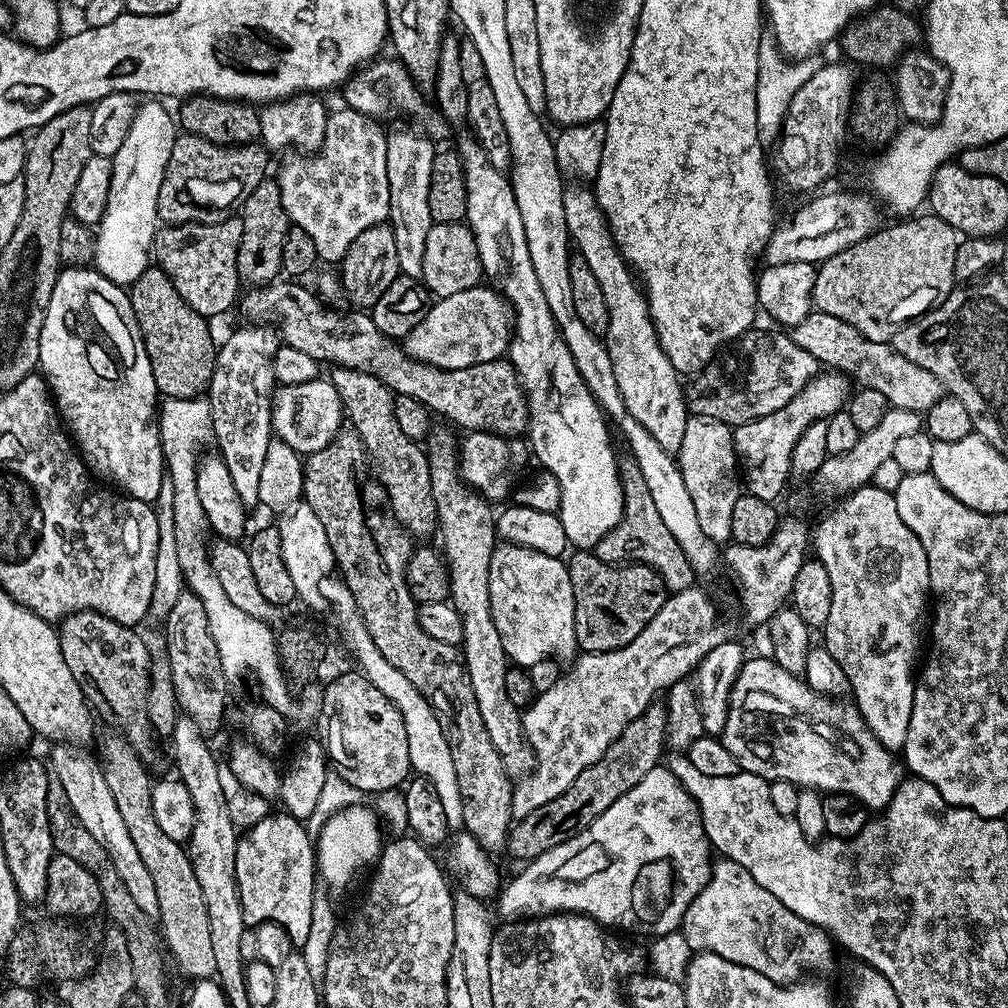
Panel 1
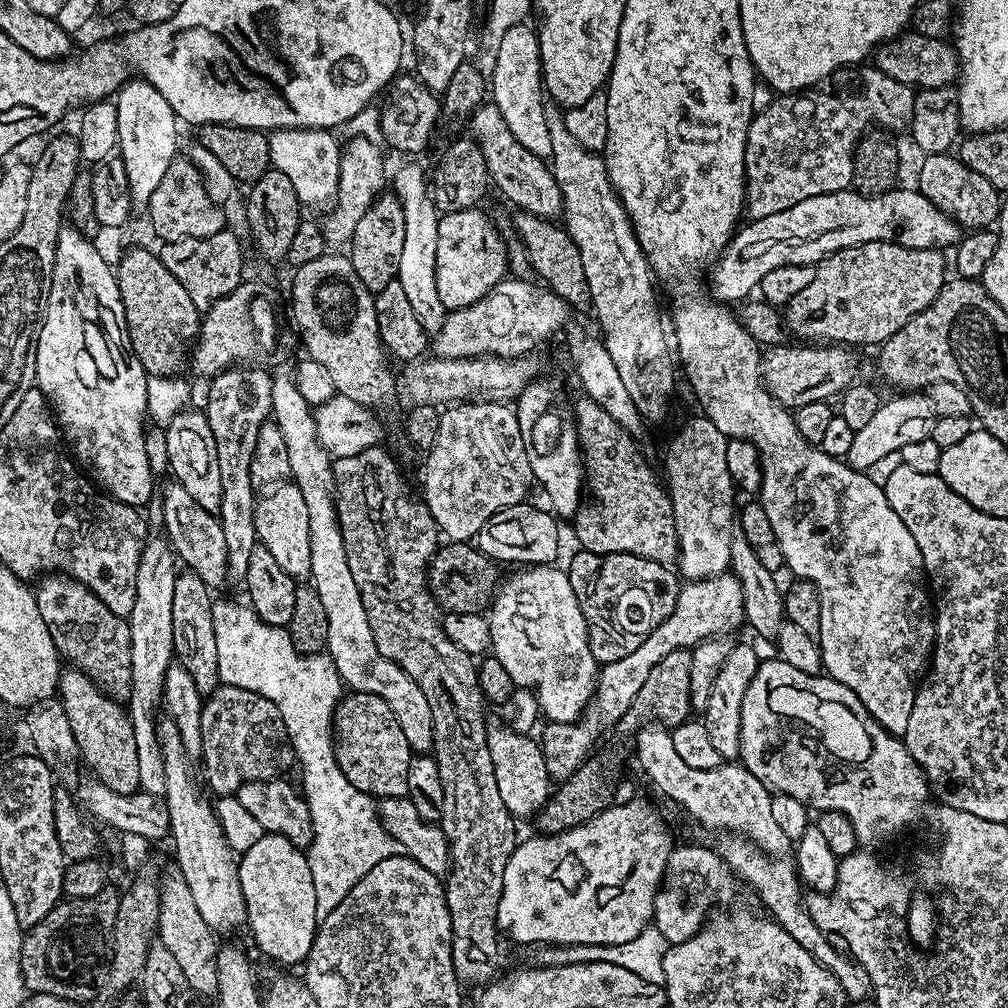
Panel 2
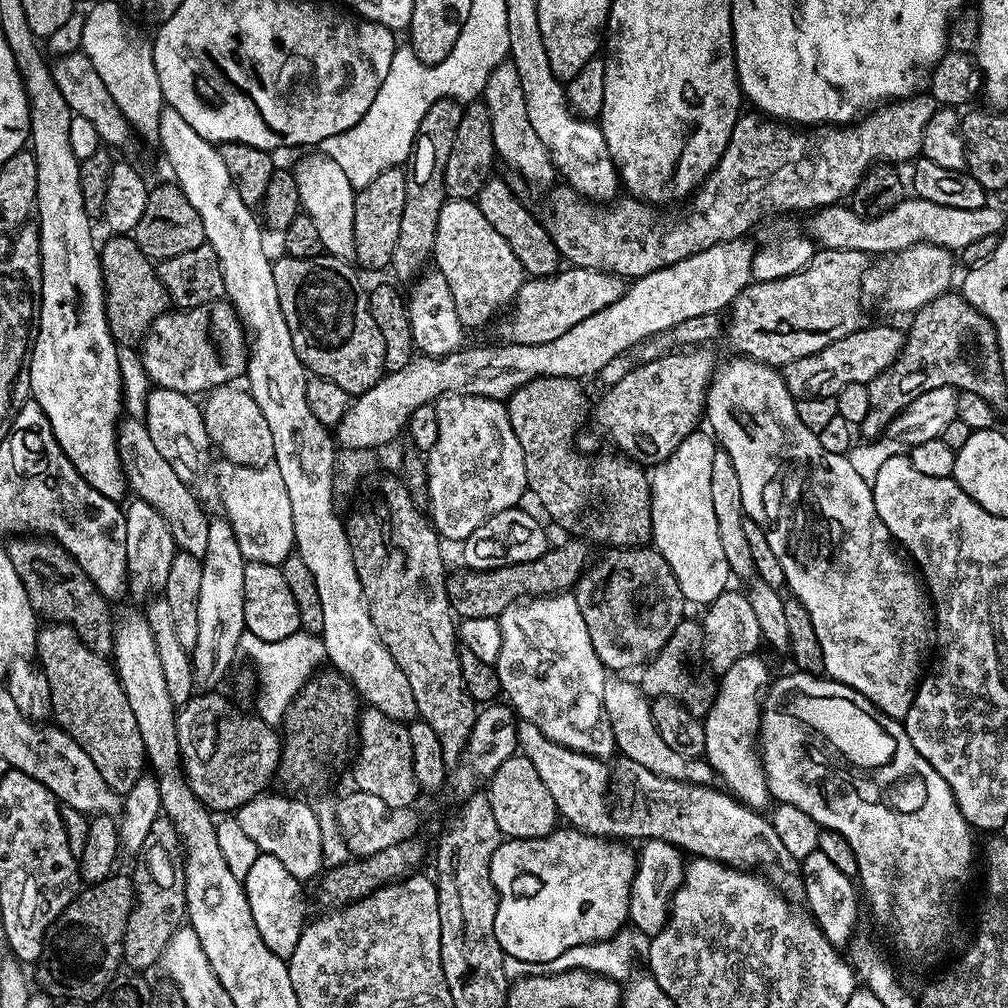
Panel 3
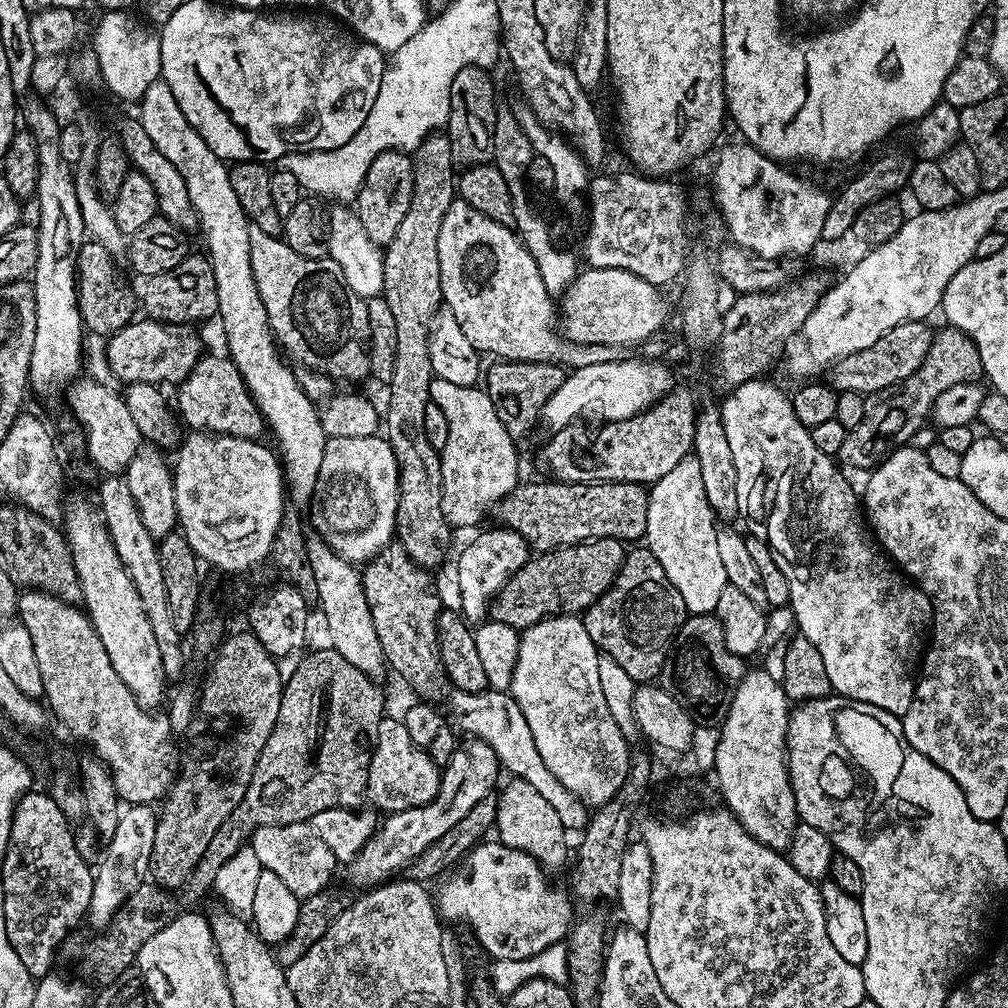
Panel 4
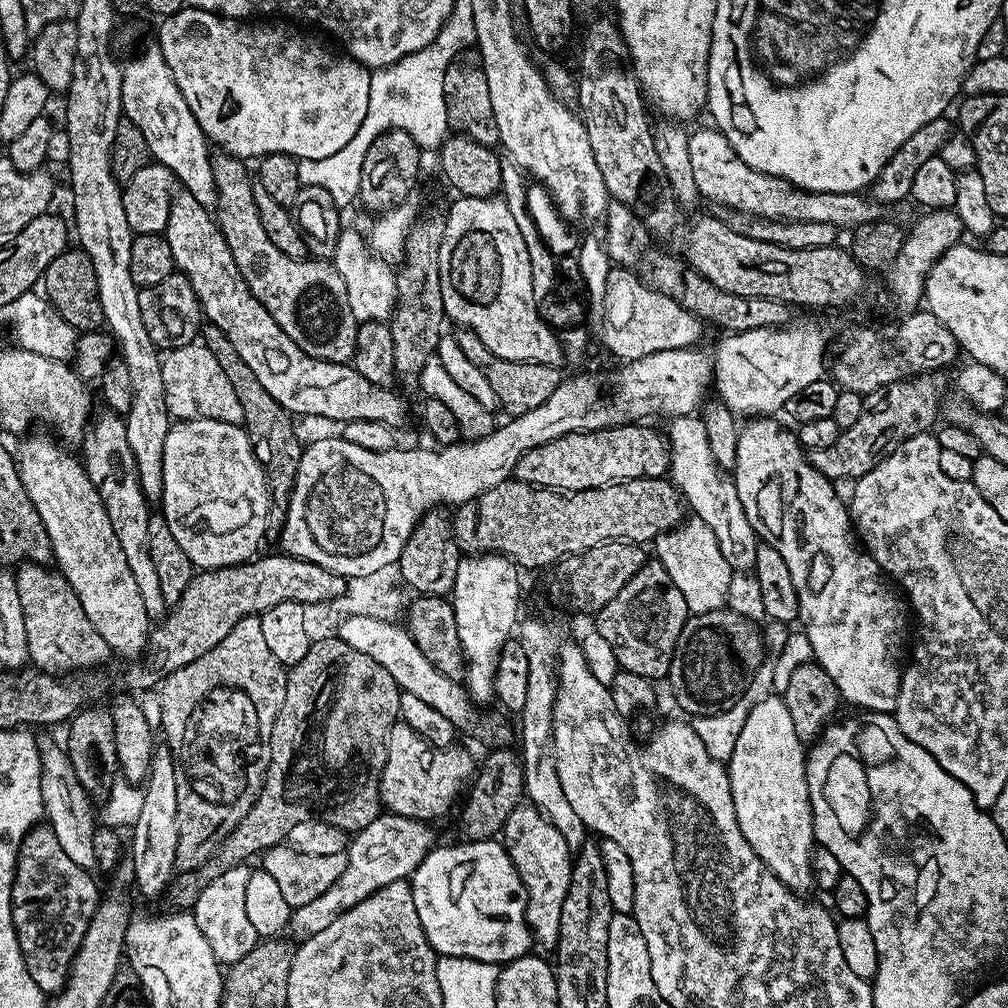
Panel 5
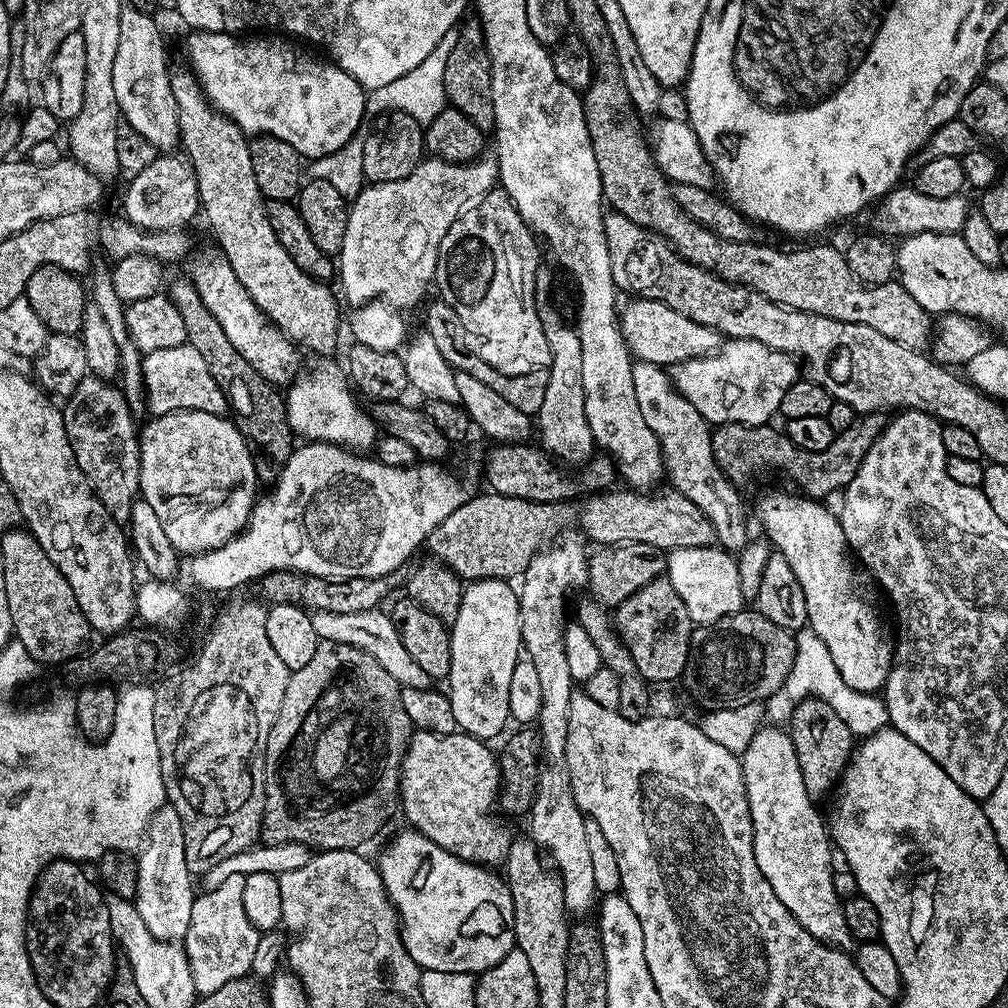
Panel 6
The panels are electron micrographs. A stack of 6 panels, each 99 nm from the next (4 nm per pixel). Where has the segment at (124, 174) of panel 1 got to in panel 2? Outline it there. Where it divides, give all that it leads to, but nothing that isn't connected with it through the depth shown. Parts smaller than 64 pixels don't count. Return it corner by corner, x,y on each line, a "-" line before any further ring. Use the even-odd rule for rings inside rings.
132,78
121,84
120,91
115,93
114,103
118,120
118,155
126,166
126,178
130,178
132,202
136,206
147,206
170,162
177,159
178,117
170,102
166,102
166,98
162,98
162,94
158,94
158,90
143,78

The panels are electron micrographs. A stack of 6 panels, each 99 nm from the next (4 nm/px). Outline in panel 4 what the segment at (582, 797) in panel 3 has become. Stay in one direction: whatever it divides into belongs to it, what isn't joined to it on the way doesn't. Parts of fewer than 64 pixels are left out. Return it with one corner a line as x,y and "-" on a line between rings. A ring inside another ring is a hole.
452,690
447,693
447,702
449,708
447,711
455,727
461,733
468,732
464,734
479,740
483,747
494,750
494,754
500,760
501,769
509,777
530,782
530,786
534,786
534,790
538,790
538,794
542,794
542,798
546,798
546,802
554,806
554,811
558,813
565,830
572,828
582,830
588,825
589,805
570,790
566,790
566,786
562,786
562,782
558,782
558,778
546,768
546,762
542,762
542,754
538,754
538,746
534,746
534,734
530,734
530,725
526,723
526,718
512,695
508,692
491,690
482,692

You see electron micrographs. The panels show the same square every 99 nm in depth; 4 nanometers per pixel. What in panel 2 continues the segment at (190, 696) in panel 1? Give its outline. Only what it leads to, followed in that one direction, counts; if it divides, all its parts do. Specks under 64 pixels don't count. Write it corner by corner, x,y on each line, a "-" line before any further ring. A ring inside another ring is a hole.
184,570
177,575
174,582
172,650
178,663
186,666
190,678
194,678
194,686
198,686
201,694
209,694
221,685
218,674
218,642
214,638
213,603
213,593
208,584
202,582
202,578
198,578
198,574

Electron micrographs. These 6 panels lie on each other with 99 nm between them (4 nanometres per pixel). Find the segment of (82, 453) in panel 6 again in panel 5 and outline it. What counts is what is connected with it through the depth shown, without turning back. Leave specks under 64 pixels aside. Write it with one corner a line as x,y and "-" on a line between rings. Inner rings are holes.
104,410
104,413
95,420
96,417
87,425
82,441
84,469
90,482
94,482
94,490
98,490
98,498
102,498
102,506
106,506
110,526
114,526
114,534
118,534
118,543
122,545
126,563
134,573
138,594
142,594
142,602
146,602
146,614
150,618
163,617
166,605
162,598
158,574
154,571
154,562
150,559
148,545
150,502
145,498
138,482
136,463
130,454
130,442
126,442
124,420
111,410

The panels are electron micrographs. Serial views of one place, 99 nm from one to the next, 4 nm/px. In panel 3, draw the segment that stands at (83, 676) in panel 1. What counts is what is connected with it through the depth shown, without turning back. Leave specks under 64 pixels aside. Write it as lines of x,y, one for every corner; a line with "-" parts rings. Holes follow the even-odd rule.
20,534
9,540
12,541
6,544
8,557
18,578
22,578
22,586
26,586
26,594
37,617
48,622
71,624
78,638
82,638
90,650
111,653
114,616
108,613
109,601
96,589
94,582
90,582
86,570
82,570
71,554
51,538

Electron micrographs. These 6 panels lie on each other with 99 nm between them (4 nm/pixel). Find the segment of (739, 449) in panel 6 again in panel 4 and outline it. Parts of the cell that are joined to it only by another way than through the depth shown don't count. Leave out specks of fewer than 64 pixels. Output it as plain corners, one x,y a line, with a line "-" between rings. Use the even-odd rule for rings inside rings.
944,326
941,332
937,331
932,338
932,345
926,354
926,358
922,362
922,366
918,366
918,370
914,370
914,374
910,374
910,378
906,378
902,382
898,382
894,386
886,386
877,392
869,392
864,396
864,413
862,414
862,422
858,422
858,426
848,429
846,438
842,442
838,453
838,460
841,465
850,467
858,467
865,469
873,469
876,465
881,464
885,458
896,449
897,446
904,446
909,443
908,440
924,423
929,423
932,407
938,398
938,394
942,394
942,390
950,390
950,386
955,384
967,384
977,379
982,372
980,364
980,352
976,348
976,344
971,340
965,332
959,332
957,328

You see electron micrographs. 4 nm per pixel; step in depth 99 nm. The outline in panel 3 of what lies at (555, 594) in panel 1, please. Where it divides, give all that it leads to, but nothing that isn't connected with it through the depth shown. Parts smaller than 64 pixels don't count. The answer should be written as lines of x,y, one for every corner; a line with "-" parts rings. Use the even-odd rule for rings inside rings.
567,591
558,592
555,596
525,598
511,604
498,619
502,630
502,650
498,650
498,658
494,667
500,679
500,691
505,697
508,695
509,702
516,707
515,715
520,720
529,720
531,724
538,726
538,730
542,730
542,734
546,734
546,738
550,738
555,744
560,744
564,748
581,752
587,756
594,756
598,760
607,761
616,752
616,743
614,742
614,730
610,726
610,718
606,714
604,705
606,669
598,658
598,654
594,654
594,642
590,642
590,630
586,630
586,618
582,618
582,610
578,606
575,595
571,591

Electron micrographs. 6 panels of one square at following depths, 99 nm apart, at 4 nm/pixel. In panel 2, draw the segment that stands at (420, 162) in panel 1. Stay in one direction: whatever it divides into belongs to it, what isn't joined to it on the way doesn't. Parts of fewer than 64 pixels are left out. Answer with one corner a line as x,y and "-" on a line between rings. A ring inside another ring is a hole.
404,164
390,176
391,191
402,202
402,223
406,225
406,234
402,241
402,258
398,258
396,280
402,286
415,317
424,327
424,331
435,334
442,326
446,309
438,298
436,282
436,258
438,256
438,222
440,216
436,203
432,201
432,189
423,172
416,164

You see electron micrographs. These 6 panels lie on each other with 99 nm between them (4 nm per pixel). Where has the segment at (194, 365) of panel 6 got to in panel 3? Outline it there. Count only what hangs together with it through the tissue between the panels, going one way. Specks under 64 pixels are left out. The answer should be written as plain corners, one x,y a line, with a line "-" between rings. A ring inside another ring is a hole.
229,382
212,389
202,400
202,413
206,430
213,441
218,442
218,448
224,451
225,461
233,465
245,464
251,468
261,468
263,464
271,464
274,461
274,434
270,434
270,425
266,422
266,417
262,410
258,410
258,402
254,402
252,393
247,387
239,383

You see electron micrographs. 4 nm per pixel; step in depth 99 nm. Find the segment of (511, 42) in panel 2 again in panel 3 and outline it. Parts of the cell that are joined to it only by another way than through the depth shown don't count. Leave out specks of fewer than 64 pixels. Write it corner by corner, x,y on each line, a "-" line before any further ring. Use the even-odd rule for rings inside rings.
505,62
492,71
482,93
482,103
490,110
497,157
501,161
504,159
510,167
517,168
526,179
536,184
551,185
558,173
552,166
551,154
546,146
542,146
542,138
538,138
534,126
530,126
530,117
526,114
526,94
522,94
522,78
514,63

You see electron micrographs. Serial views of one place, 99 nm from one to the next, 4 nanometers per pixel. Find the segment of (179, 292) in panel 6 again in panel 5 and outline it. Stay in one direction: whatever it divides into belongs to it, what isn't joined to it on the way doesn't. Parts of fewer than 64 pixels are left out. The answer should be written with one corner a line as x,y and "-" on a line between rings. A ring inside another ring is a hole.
208,326
203,329
202,343
212,351
214,358
218,358
218,366
222,366
223,373
234,386
234,394
238,394
238,402
242,402
242,425
248,433
248,441
252,444
252,449
256,455
256,461
262,466
264,477
268,483
268,526
272,530
283,529
286,522
286,510
290,502
290,494
296,485
296,475
298,474
298,462
302,451
302,443
296,437
296,432
292,429
293,417
270,394
263,388
262,382
258,382
258,377
242,358
238,358
238,350
230,346
230,338
222,334
222,330

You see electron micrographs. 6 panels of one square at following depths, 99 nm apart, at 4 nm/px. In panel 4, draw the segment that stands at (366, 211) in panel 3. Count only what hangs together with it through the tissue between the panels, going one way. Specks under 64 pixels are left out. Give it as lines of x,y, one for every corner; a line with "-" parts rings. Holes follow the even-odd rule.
399,150
383,152
378,154
378,158
374,158
374,162
370,162
370,170
366,170
366,178
354,201
354,211
370,242
387,246
394,234
398,234
398,226
402,226
402,218
406,218
406,210
410,210
410,198
413,194
414,174
412,156
409,153

